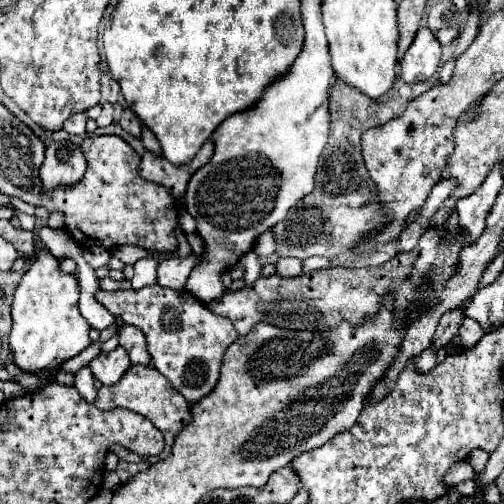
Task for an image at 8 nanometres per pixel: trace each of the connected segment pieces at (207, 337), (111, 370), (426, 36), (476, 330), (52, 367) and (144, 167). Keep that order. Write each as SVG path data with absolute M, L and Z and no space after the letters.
M158 284L144 286L138 292L98 290L96 302L108 308L112 316L122 318L126 324L132 324L144 332L154 368L162 372L188 402L198 402L214 390L216 380L220 378L222 356L238 338L230 318L212 314L188 290L170 290Z
M116 348L108 354L100 354L96 356L92 362L90 362L90 370L92 374L104 384L104 386L112 386L116 384L124 372L130 368L130 362L128 362L128 352L124 348Z
M426 26L418 28L414 42L400 60L402 80L408 84L430 80L440 68L440 56L442 56L442 46L434 38L434 34Z
M464 318L464 324L460 326L460 338L462 338L462 346L464 348L472 348L476 346L476 342L482 338L482 328L470 320L470 318Z
M38 250L30 270L22 276L12 302L12 332L10 350L14 364L28 372L38 374L44 370L56 372L66 360L80 354L90 346L88 322L78 312L78 282L72 274L60 272L60 262L48 250Z
M208 140L196 154L196 158L192 158L192 162L184 164L184 166L172 166L168 160L160 158L160 156L154 156L152 152L146 152L142 156L142 162L140 162L140 170L138 174L144 178L144 180L150 180L150 182L156 182L156 184L162 184L164 188L170 190L170 194L178 200L184 196L184 188L190 180L190 176L202 168L210 158L212 158L212 150L214 150L214 144L212 140Z

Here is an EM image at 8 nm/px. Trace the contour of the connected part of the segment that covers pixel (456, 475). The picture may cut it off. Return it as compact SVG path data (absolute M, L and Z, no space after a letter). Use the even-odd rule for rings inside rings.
M456 462L452 464L452 468L446 472L446 476L442 478L444 486L450 488L450 486L456 486L460 482L466 482L466 480L474 480L476 474L474 474L474 468L470 466L470 462Z

